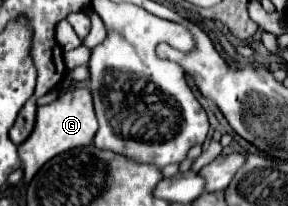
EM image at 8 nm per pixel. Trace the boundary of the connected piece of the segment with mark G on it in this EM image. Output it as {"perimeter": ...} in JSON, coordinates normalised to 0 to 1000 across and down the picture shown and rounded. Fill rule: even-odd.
{"perimeter":[[[302,408],[247,417],[226,447],[205,456],[205,476],[163,515],[128,524],[128,592],[108,641],[108,660],[66,709],[66,757],[80,786],[80,835],[87,835],[87,883],[101,883],[128,825],[170,786],[184,757],[267,718],[267,709],[302,709],[323,689],[323,660],[337,641],[337,573],[323,544],[323,466],[316,427]]]}

